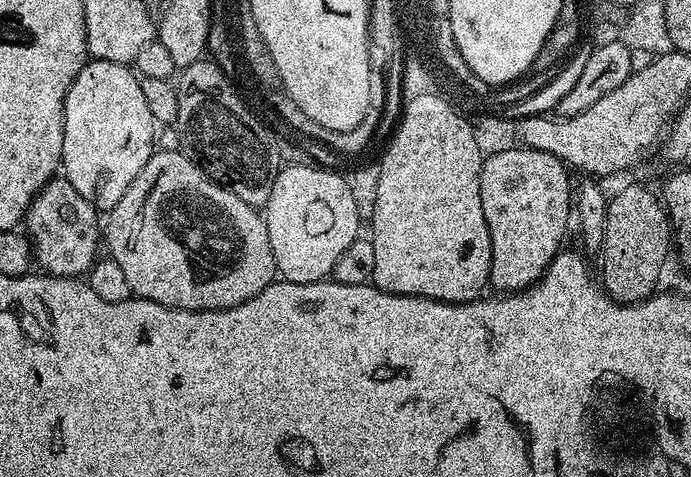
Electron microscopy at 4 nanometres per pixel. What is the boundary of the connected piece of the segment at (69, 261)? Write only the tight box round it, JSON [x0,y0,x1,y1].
[26,178,102,278]

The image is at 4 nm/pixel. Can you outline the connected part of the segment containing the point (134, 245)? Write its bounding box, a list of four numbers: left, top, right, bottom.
[107,151,278,314]

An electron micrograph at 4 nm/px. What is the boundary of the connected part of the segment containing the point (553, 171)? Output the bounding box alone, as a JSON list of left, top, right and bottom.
[480,146,574,294]

